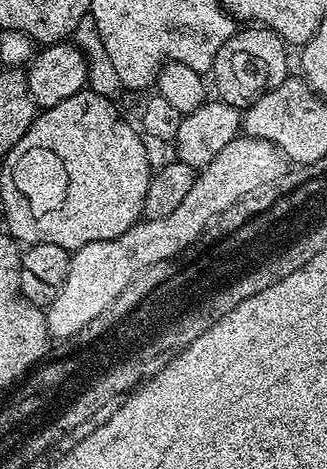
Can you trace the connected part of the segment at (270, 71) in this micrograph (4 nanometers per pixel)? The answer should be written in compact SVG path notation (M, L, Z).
M244 26L230 37L222 46L222 50L218 50L218 54L212 63L210 79L216 83L215 95L224 103L246 110L258 98L262 98L262 94L266 94L270 90L274 90L278 86L282 86L282 82L288 79L290 69L288 69L288 52L289 45L285 44L282 37L276 32L271 32L263 26Z

